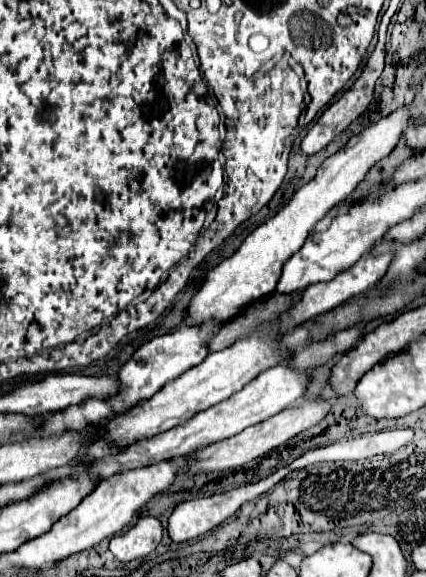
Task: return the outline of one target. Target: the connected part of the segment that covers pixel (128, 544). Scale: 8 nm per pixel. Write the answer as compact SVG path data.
M139 517L139 521L125 531L123 535L115 535L111 539L109 551L119 559L119 561L133 561L133 559L143 559L149 553L155 551L163 535L161 521L157 517Z

